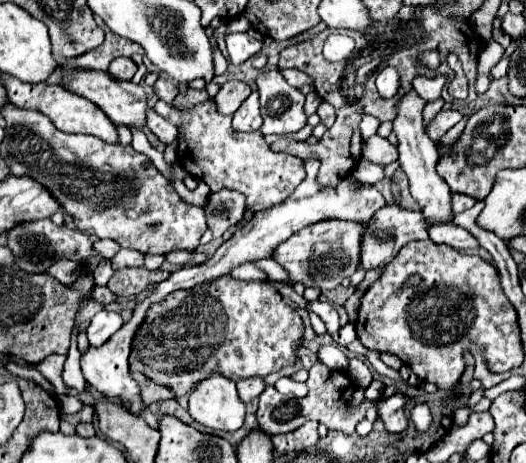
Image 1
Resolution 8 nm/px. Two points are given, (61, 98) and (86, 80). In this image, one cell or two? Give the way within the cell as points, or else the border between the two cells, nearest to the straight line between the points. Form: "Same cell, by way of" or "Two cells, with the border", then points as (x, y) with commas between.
Two cells, with the border (64, 84), (69, 91), (88, 99), (88, 102), (95, 103), (107, 115)

